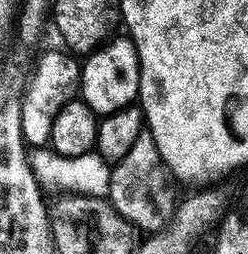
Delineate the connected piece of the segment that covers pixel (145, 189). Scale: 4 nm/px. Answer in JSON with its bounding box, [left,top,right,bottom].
[106,131,177,234]

